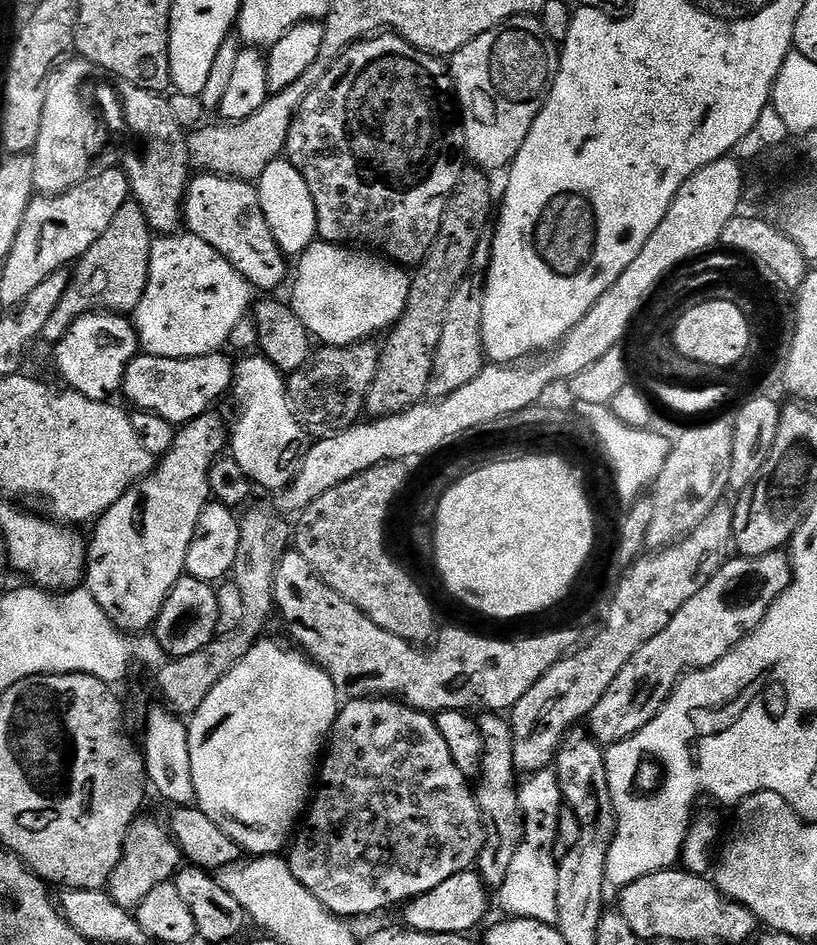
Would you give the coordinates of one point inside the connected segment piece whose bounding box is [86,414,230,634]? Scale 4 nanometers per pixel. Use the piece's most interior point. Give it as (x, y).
(137, 553)

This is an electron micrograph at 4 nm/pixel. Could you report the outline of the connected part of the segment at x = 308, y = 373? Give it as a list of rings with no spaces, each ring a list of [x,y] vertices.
[[[372,342],[348,344],[345,348],[324,346],[319,350],[321,352],[317,351],[303,370],[291,373],[286,380],[288,401],[292,407],[292,412],[296,415],[296,421],[312,438],[333,436],[335,432],[351,428],[365,415],[368,391],[374,382],[374,374],[378,374],[378,362],[380,361],[380,348],[377,345],[372,345]]]

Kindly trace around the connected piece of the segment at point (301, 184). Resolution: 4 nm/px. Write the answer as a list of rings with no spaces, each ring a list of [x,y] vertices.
[[[281,158],[266,166],[258,181],[258,191],[262,202],[262,214],[266,214],[266,222],[278,246],[285,256],[299,257],[300,253],[305,252],[317,239],[314,198],[310,198],[310,186],[306,186],[306,178],[298,174],[298,170],[287,158]]]

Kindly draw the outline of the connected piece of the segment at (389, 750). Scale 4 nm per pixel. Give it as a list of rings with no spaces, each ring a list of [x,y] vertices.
[[[391,698],[349,699],[336,715],[332,734],[328,737],[326,751],[318,768],[318,787],[310,801],[306,819],[295,833],[286,852],[286,859],[294,878],[298,878],[298,882],[302,882],[302,886],[306,886],[306,890],[310,890],[310,894],[314,894],[314,898],[318,898],[318,902],[322,902],[322,906],[329,908],[336,916],[368,916],[371,912],[380,912],[383,908],[394,907],[395,904],[403,905],[434,890],[434,886],[442,886],[446,878],[454,878],[454,874],[469,871],[479,861],[483,845],[484,820],[480,817],[480,807],[473,785],[469,777],[464,776],[462,770],[458,770],[458,766],[454,766],[450,746],[446,746],[446,738],[438,734],[435,719],[429,713],[420,712],[417,708],[411,708],[408,704],[401,704],[399,700]]]

